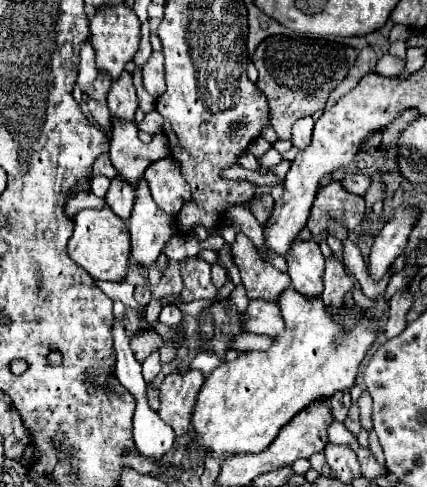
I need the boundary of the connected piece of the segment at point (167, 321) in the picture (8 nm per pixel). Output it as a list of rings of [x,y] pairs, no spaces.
[[[166,304],[166,306],[162,308],[162,312],[160,312],[158,322],[164,324],[164,326],[168,326],[170,330],[178,332],[178,330],[180,330],[180,324],[182,324],[182,312],[180,312],[178,306],[174,306],[174,304]]]

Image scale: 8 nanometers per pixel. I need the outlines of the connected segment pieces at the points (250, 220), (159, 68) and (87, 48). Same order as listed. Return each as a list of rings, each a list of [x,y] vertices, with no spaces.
[[[236,204],[236,208],[228,208],[228,212],[224,212],[224,220],[220,222],[220,236],[224,238],[224,242],[232,244],[238,232],[246,234],[258,246],[264,244],[264,234],[260,230],[260,224],[256,224],[254,216],[244,204]]]
[[[152,52],[148,62],[144,64],[144,88],[156,100],[164,94],[164,56],[162,52]]]
[[[84,40],[80,44],[80,74],[78,74],[78,84],[84,90],[84,100],[86,100],[86,88],[96,80],[96,64],[94,64],[94,48],[90,40]]]

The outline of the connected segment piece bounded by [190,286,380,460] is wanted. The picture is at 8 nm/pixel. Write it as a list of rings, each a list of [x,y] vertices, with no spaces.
[[[292,286],[280,294],[280,300],[276,300],[276,304],[280,306],[286,328],[280,332],[280,336],[272,338],[270,348],[240,352],[236,360],[224,362],[206,378],[192,414],[192,426],[196,430],[196,442],[190,448],[192,456],[200,456],[200,452],[212,452],[212,456],[220,460],[224,456],[266,450],[280,428],[288,424],[298,412],[314,402],[330,400],[336,392],[348,392],[354,386],[358,366],[380,334],[378,320],[370,318],[362,308],[352,310],[344,304],[348,314],[344,320],[338,320],[336,314],[326,310],[322,296],[304,298]]]

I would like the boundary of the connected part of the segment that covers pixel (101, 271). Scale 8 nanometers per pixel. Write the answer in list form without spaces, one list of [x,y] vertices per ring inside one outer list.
[[[80,210],[74,216],[74,234],[68,240],[68,256],[82,266],[94,280],[122,282],[128,274],[130,234],[128,226],[110,210]]]

